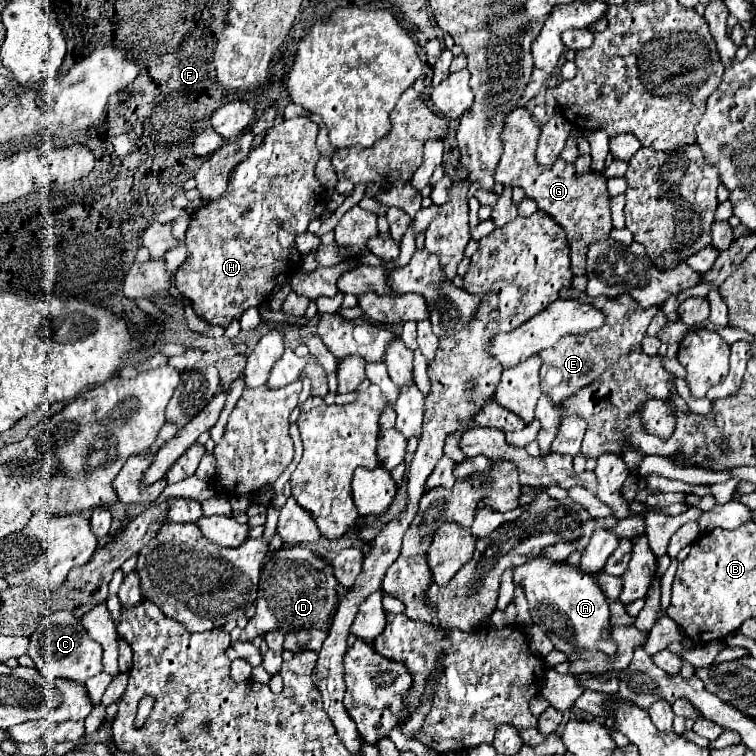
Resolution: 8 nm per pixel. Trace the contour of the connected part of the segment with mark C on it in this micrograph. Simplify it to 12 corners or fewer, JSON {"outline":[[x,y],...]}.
{"outline":[[59,610],[33,632],[27,656],[47,678],[83,684],[103,670],[81,618]]}

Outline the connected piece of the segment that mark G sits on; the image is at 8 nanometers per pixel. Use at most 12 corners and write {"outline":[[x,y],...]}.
{"outline":[[505,116],[495,182],[519,186],[567,234],[573,274],[611,234],[605,176],[535,158],[541,126]]}

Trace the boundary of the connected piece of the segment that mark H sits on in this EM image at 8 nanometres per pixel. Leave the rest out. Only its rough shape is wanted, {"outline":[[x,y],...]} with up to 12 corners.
{"outline":[[275,122],[194,212],[177,289],[227,328],[299,272],[317,124]]}

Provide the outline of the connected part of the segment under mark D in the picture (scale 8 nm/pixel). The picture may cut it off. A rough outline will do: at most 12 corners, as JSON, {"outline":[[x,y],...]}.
{"outline":[[301,546],[269,554],[257,612],[261,632],[329,628],[337,578]]}

